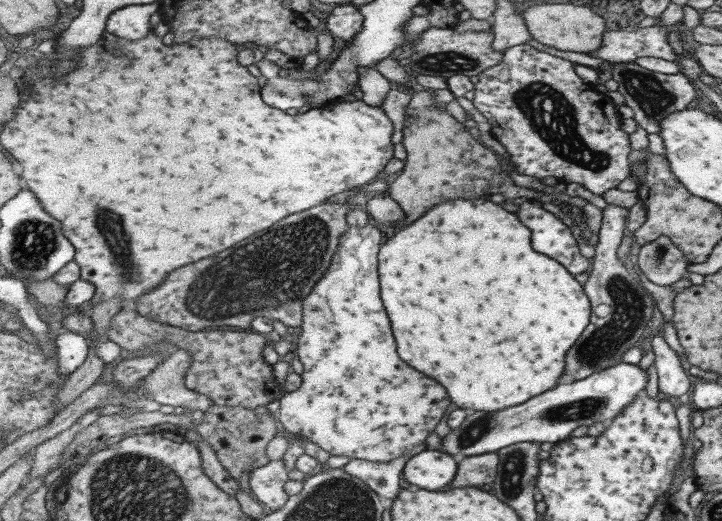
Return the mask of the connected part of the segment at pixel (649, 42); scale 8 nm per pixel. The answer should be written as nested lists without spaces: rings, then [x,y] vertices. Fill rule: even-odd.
[[[653,25],[643,29],[609,31],[599,50],[590,56],[609,63],[633,63],[636,58],[650,56],[663,60],[676,60],[673,46],[669,43],[668,27]]]

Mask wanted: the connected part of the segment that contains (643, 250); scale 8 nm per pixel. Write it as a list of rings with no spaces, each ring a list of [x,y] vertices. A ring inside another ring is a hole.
[[[666,236],[655,238],[655,241],[641,246],[634,263],[649,282],[659,286],[669,286],[677,282],[687,274],[689,264],[683,252]]]

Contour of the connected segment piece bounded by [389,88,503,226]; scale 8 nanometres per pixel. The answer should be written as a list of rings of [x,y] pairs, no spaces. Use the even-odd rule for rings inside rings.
[[[416,88],[415,93],[411,95],[405,116],[402,144],[407,149],[408,158],[402,173],[389,186],[389,193],[403,207],[406,219],[396,222],[394,226],[401,224],[409,226],[421,216],[425,216],[421,212],[429,211],[451,198],[457,200],[493,195],[493,192],[479,192],[469,188],[501,186],[503,168],[500,156],[492,149],[485,148],[481,142],[477,142],[455,116],[446,113],[443,108],[437,108],[433,89]],[[455,180],[457,188],[451,186],[455,184]]]

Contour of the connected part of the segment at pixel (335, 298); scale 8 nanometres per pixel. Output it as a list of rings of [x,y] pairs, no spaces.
[[[350,225],[346,236],[341,239],[338,254],[326,276],[304,302],[302,333],[297,343],[298,359],[304,367],[302,386],[295,392],[284,394],[275,410],[281,427],[287,431],[312,440],[332,455],[371,462],[391,462],[403,454],[411,454],[415,446],[423,446],[451,406],[447,390],[439,386],[437,380],[423,378],[421,372],[403,362],[397,354],[397,342],[393,338],[391,320],[383,306],[379,286],[381,242],[383,234],[378,225]]]

